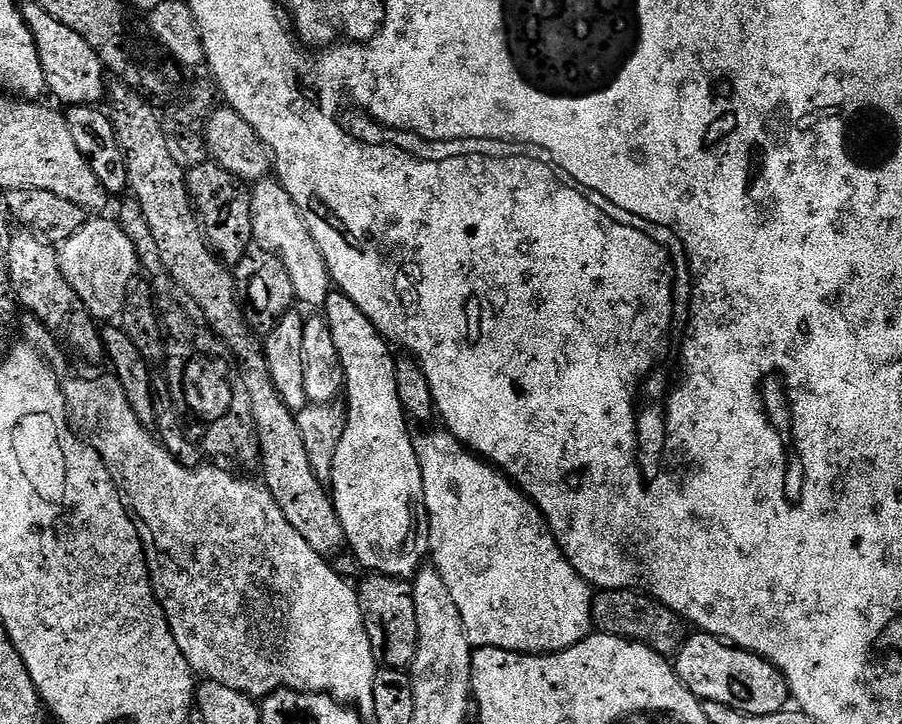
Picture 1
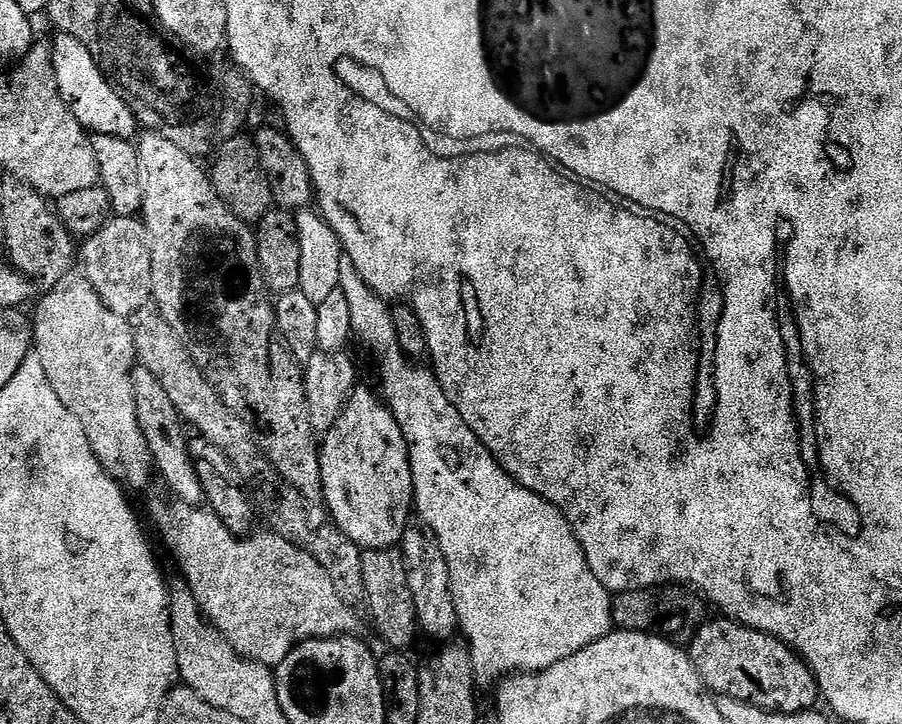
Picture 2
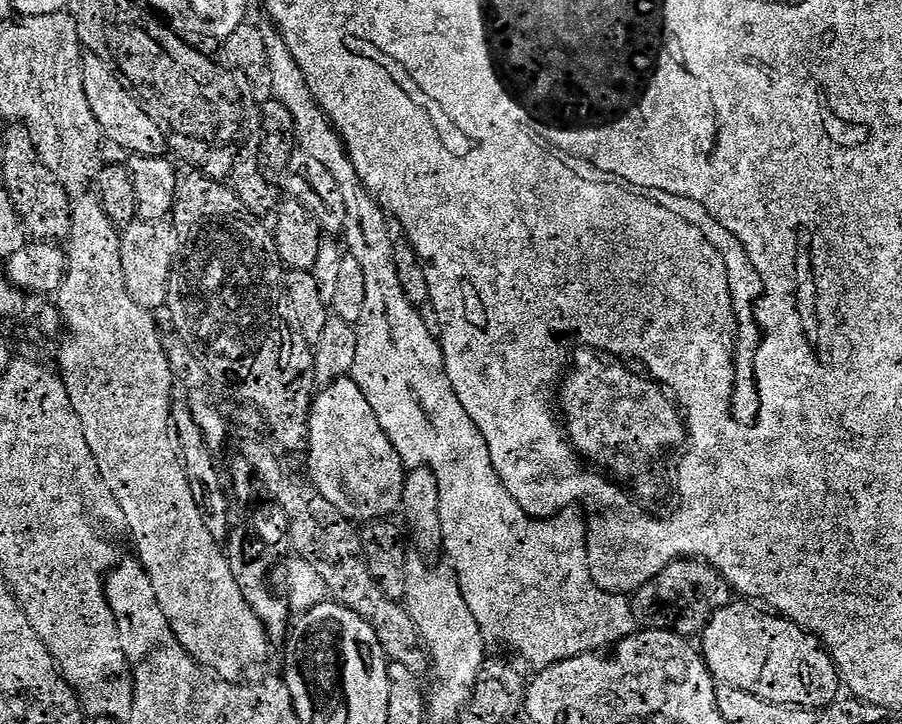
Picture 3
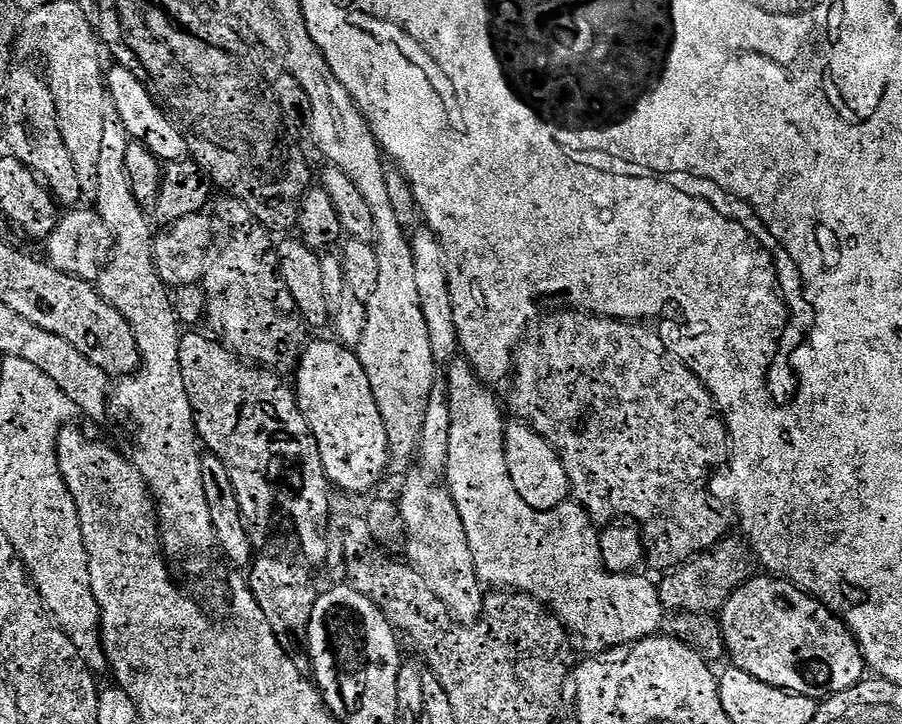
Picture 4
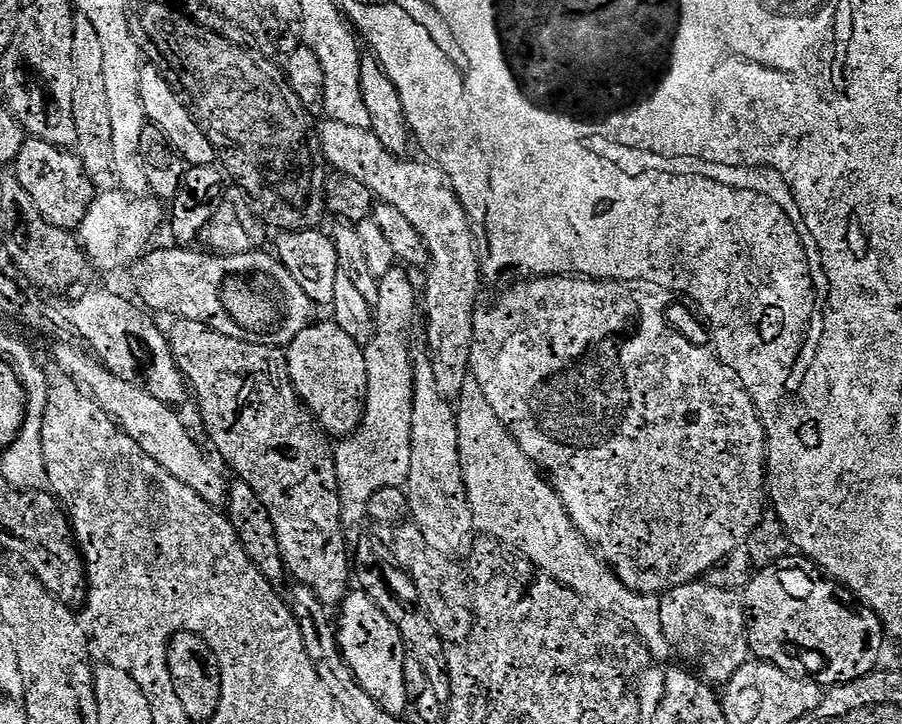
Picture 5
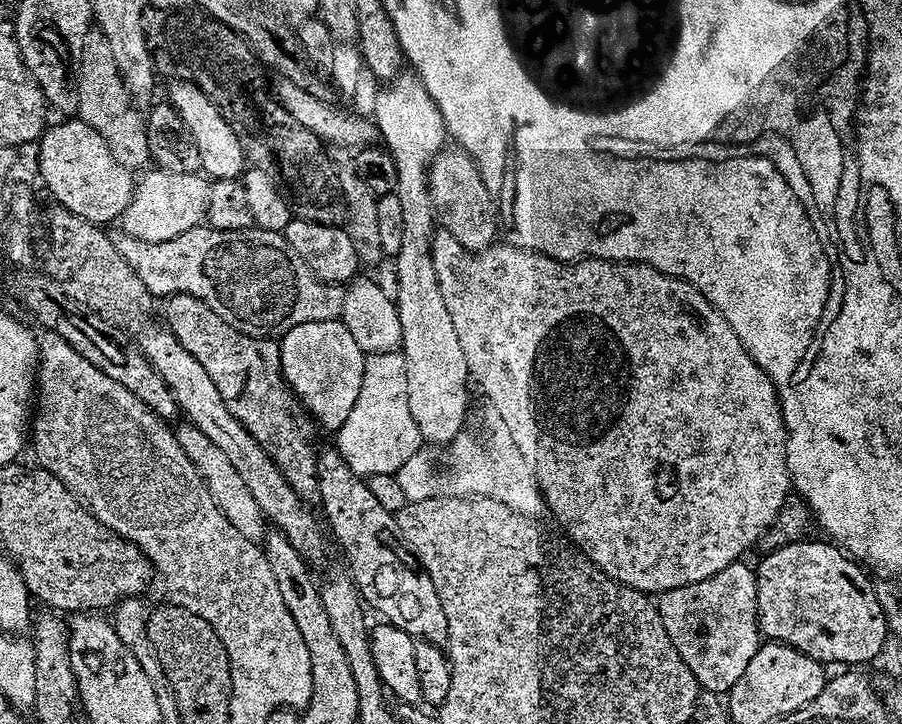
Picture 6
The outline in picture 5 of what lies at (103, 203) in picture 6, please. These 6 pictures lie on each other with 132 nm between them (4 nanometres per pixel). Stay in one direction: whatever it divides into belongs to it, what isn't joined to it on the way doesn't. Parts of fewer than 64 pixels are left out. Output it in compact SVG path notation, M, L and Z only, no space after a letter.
M25 139L22 150L14 161L14 173L22 190L34 198L34 206L54 226L69 230L79 229L86 218L93 200L98 195L93 177L88 175L84 162L75 151L63 152L59 143L51 144L42 139Z

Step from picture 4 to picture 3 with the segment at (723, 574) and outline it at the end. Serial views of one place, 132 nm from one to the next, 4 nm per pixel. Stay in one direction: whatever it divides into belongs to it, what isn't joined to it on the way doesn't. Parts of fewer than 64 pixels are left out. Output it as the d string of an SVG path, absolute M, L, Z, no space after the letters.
M681 562L669 568L666 578L635 596L634 612L641 621L649 620L647 623L652 628L672 631L681 638L692 638L694 634L701 635L713 617L727 609L731 602L729 584L720 573L699 562Z

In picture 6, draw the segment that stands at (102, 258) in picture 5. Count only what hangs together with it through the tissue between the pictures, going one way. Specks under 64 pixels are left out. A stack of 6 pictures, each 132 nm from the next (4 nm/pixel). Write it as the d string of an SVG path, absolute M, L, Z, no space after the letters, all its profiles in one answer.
M152 170L144 181L141 179L137 183L130 206L124 212L123 235L132 236L147 244L161 244L201 227L211 204L212 187L203 175L195 176L191 171L186 174L170 174Z

